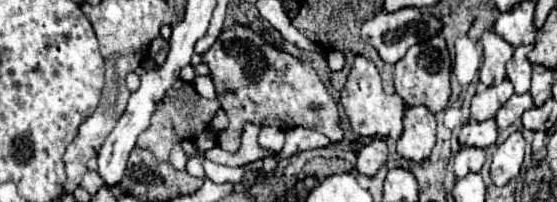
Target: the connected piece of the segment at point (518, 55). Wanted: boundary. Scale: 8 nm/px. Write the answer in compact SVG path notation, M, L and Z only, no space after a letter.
M518 46L514 50L514 56L510 58L510 64L506 64L506 76L514 84L516 94L526 94L530 90L532 64L526 60L526 54L530 50L532 46Z

